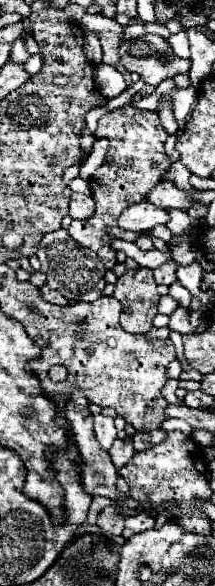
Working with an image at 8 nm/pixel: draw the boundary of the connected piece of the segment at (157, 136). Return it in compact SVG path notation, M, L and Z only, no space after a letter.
M127 105L103 116L99 120L95 136L109 140L109 150L107 150L105 162L89 180L93 200L95 200L95 214L93 214L93 218L89 218L89 222L73 220L69 226L69 234L81 246L95 250L97 256L101 258L101 262L105 264L105 268L113 268L115 252L111 250L109 236L123 238L129 242L135 242L135 238L139 236L139 234L121 230L117 226L117 218L119 218L121 210L129 208L135 202L141 202L145 198L145 194L161 180L163 172L171 166L165 156L165 150L163 150L163 144L169 134L161 126L156 112L139 110Z

